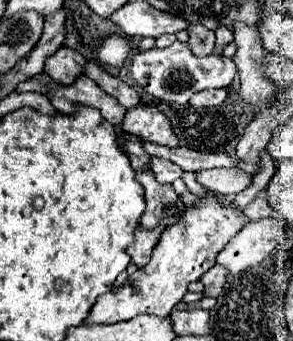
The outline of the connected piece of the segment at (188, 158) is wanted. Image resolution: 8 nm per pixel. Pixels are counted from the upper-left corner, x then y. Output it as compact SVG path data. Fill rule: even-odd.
M143 141L143 149L151 157L163 157L169 161L175 161L185 171L201 171L201 169L213 169L213 167L235 167L237 157L229 157L225 153L201 153L189 147L163 147L157 143Z

